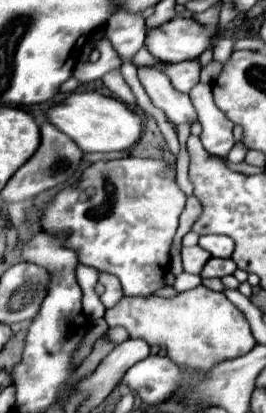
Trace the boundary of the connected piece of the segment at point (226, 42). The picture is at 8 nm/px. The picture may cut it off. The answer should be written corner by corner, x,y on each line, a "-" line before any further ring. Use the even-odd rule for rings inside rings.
218,39
214,45
214,59
226,63
230,53
232,53
232,39

